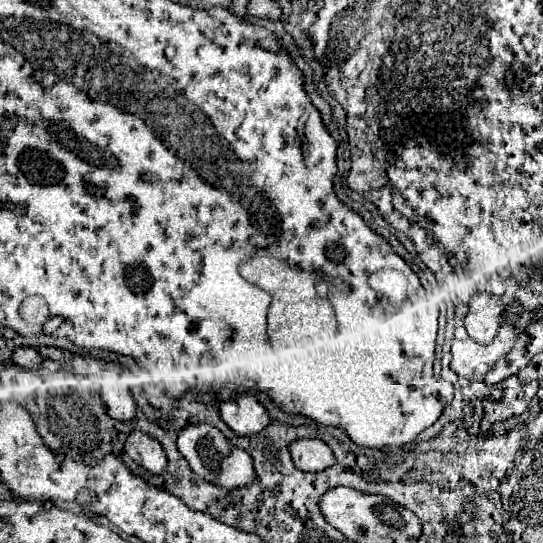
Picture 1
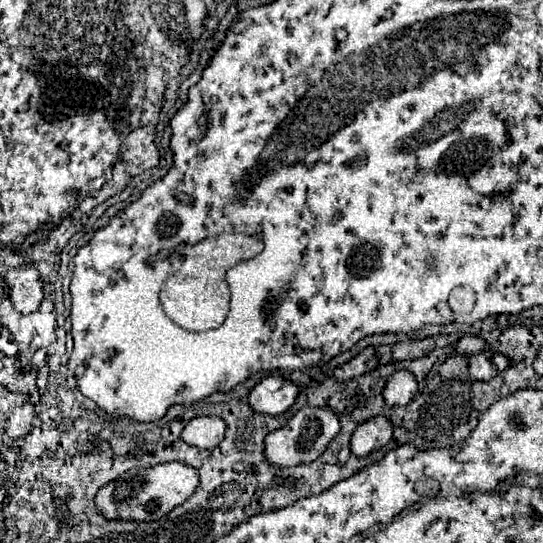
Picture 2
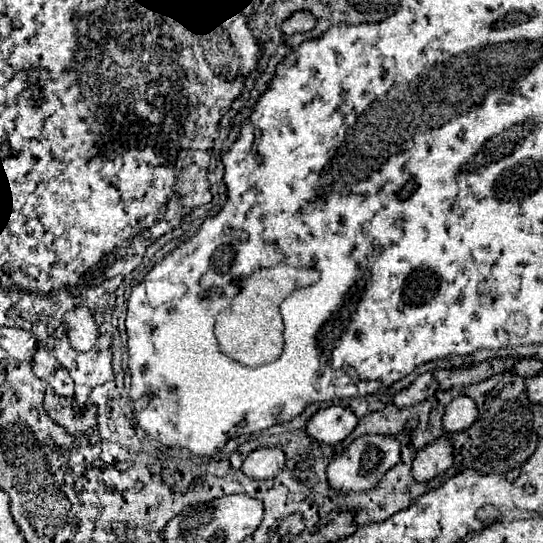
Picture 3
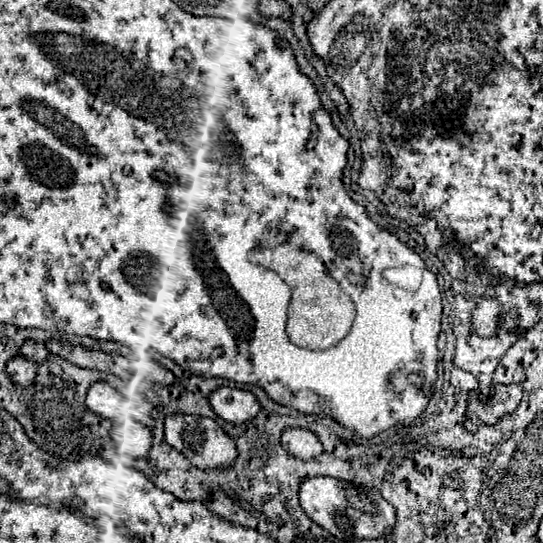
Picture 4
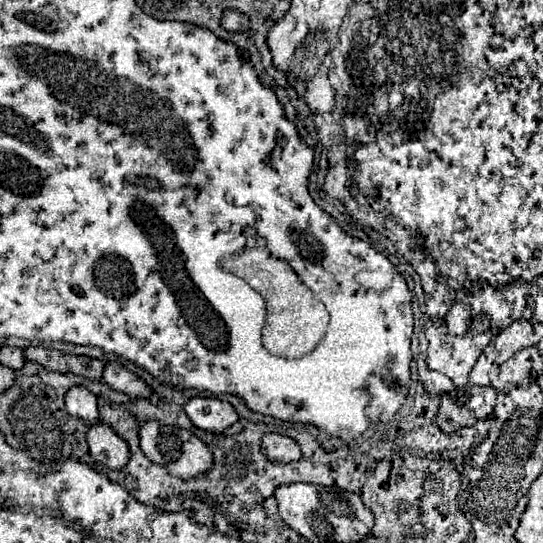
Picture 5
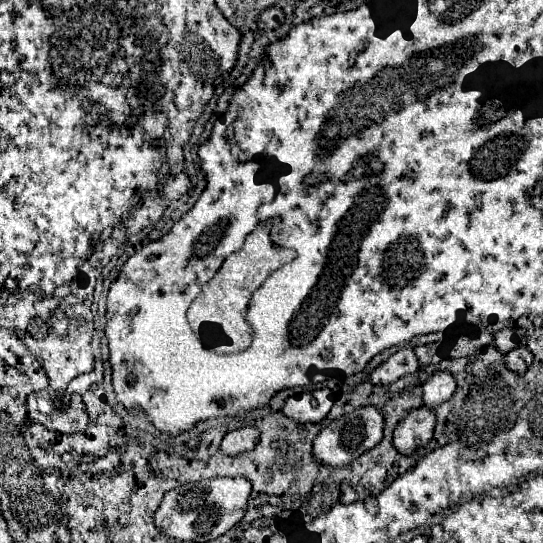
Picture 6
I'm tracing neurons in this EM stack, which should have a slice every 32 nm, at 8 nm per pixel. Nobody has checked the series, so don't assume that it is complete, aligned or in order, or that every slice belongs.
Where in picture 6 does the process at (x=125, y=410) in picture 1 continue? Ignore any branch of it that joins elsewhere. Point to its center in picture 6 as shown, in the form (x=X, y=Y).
(x=440, y=386)

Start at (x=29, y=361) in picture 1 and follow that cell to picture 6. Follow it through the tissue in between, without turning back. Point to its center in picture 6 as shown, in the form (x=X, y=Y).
(x=504, y=341)

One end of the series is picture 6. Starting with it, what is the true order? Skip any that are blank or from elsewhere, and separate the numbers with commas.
6, 5, 4, 3, 2, 1

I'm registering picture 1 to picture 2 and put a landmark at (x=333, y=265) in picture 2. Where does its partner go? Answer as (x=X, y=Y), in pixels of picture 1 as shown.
(x=166, y=282)

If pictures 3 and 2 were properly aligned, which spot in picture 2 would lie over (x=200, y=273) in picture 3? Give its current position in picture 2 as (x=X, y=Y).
(x=146, y=238)

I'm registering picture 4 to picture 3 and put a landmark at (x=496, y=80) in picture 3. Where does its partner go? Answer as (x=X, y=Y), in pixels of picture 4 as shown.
(x=74, y=68)

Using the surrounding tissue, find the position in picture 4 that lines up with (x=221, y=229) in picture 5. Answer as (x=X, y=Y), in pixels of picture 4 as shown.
(x=252, y=218)

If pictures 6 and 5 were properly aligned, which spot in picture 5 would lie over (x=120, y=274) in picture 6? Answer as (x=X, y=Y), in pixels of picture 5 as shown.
(x=394, y=273)

